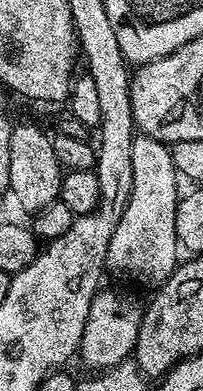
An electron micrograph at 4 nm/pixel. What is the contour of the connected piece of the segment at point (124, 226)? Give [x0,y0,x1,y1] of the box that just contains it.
[106,134,180,285]

